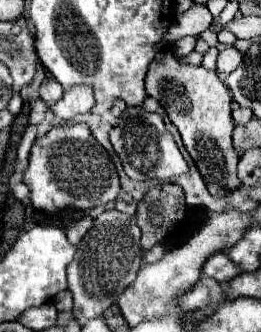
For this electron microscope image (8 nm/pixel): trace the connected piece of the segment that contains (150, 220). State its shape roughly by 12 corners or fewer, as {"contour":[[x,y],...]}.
{"contour":[[179,185],[151,187],[137,205],[141,245],[161,243],[185,217]]}

